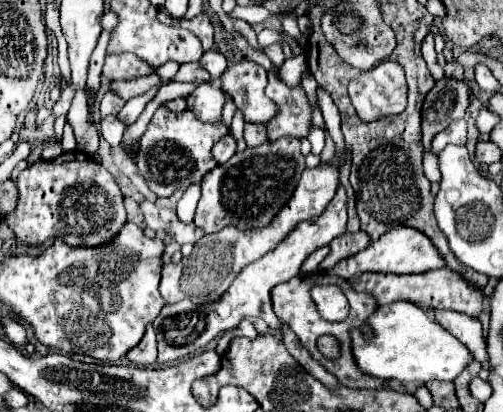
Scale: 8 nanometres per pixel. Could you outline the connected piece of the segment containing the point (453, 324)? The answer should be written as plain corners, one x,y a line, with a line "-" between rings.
439,311
435,313
435,321
441,323
449,333
453,333
479,363
487,363
487,343
483,339
481,323
475,317
467,317
455,311

